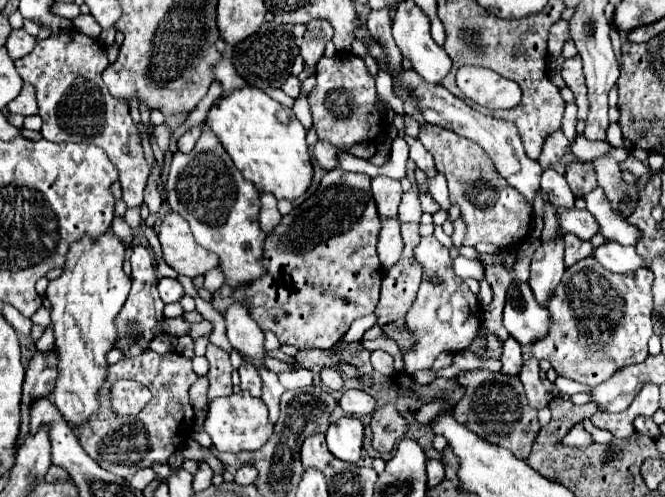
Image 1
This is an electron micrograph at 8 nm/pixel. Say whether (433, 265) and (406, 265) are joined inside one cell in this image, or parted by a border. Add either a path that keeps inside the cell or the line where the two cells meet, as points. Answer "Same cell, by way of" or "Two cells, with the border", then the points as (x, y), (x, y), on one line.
Two cells, with the border (405, 320), (409, 308), (412, 307), (416, 300), (418, 289), (422, 282), (423, 267), (416, 261), (414, 255), (416, 245), (420, 242), (421, 237)

